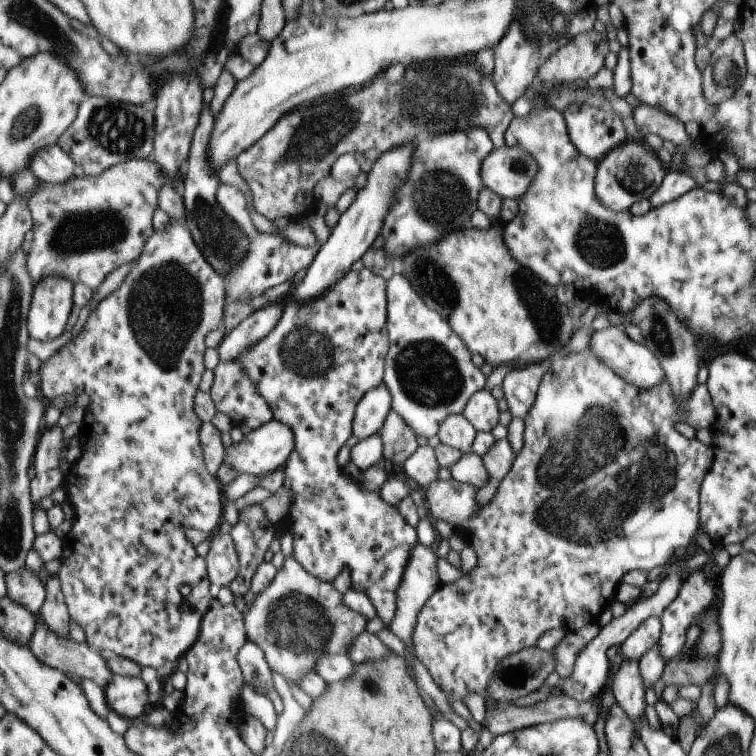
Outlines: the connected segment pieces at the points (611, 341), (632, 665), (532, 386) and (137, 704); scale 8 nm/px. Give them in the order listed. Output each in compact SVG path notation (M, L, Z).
M609 325L605 330L593 330L587 350L591 350L601 364L608 366L609 370L613 370L625 382L632 383L638 389L649 390L649 388L661 386L663 380L666 380L653 353L645 345L631 340L623 329Z
M631 658L623 659L618 669L613 672L610 684L615 703L625 711L627 718L631 720L635 733L637 733L637 722L645 714L646 705L637 661L631 660Z
M547 358L537 364L515 367L506 375L503 391L512 416L525 419L531 412L543 378L551 366L553 360Z
M115 675L105 689L111 710L121 717L139 720L152 708L149 688L141 676Z

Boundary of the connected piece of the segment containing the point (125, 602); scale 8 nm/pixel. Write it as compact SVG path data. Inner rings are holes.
M171 219L167 230L154 231L153 236L147 241L143 254L137 259L137 264L131 268L129 278L123 282L123 286L99 303L99 306L90 313L81 332L44 361L39 372L39 394L48 401L59 398L61 394L87 393L90 398L89 406L84 412L81 430L77 434L81 441L81 455L72 463L62 482L62 488L74 510L71 530L62 537L63 555L60 559L61 570L58 576L69 614L72 620L85 630L87 642L92 649L98 652L112 650L117 655L125 656L141 666L151 666L159 670L159 674L165 679L171 677L177 670L179 660L185 657L187 651L191 650L198 641L204 616L208 613L208 609L213 607L214 596L208 562L187 539L185 530L201 530L211 537L218 532L223 520L223 490L219 486L217 476L209 472L205 462L204 447L201 444L201 429L204 423L195 410L195 396L199 392L201 376L206 369L205 338L207 334L211 334L215 328L221 326L227 302L224 276L209 264L209 260L205 258L204 252L193 238L185 221Z

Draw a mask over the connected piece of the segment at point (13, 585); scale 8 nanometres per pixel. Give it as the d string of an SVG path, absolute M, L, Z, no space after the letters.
M21 568L13 574L5 574L9 598L13 602L25 606L29 612L40 614L46 601L46 584L41 582L38 572L34 573L29 568Z

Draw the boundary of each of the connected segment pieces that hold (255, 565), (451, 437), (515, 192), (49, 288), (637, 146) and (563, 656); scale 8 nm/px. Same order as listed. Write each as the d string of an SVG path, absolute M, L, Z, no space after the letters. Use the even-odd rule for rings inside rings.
M261 504L240 511L239 522L230 532L240 560L239 574L229 585L235 597L244 598L252 590L252 580L265 560L265 552L275 540L277 526L267 519Z
M464 413L447 416L440 426L438 438L441 442L461 450L463 454L473 452L477 429L467 420Z
M500 146L493 149L493 152L485 158L482 165L482 177L485 186L494 190L501 198L513 198L516 201L525 196L533 180L537 178L539 164L531 152L527 152L521 146Z
M47 276L34 284L29 315L30 337L49 342L65 334L73 312L75 284L63 276Z
M629 138L598 160L593 184L595 196L607 210L617 213L627 211L633 202L648 199L650 194L659 188L666 171L667 167L657 158L653 149L641 140L635 141Z
M598 624L583 626L581 630L566 632L560 643L554 648L556 672L560 679L569 678L573 670L573 663L577 653L597 636L599 632Z

